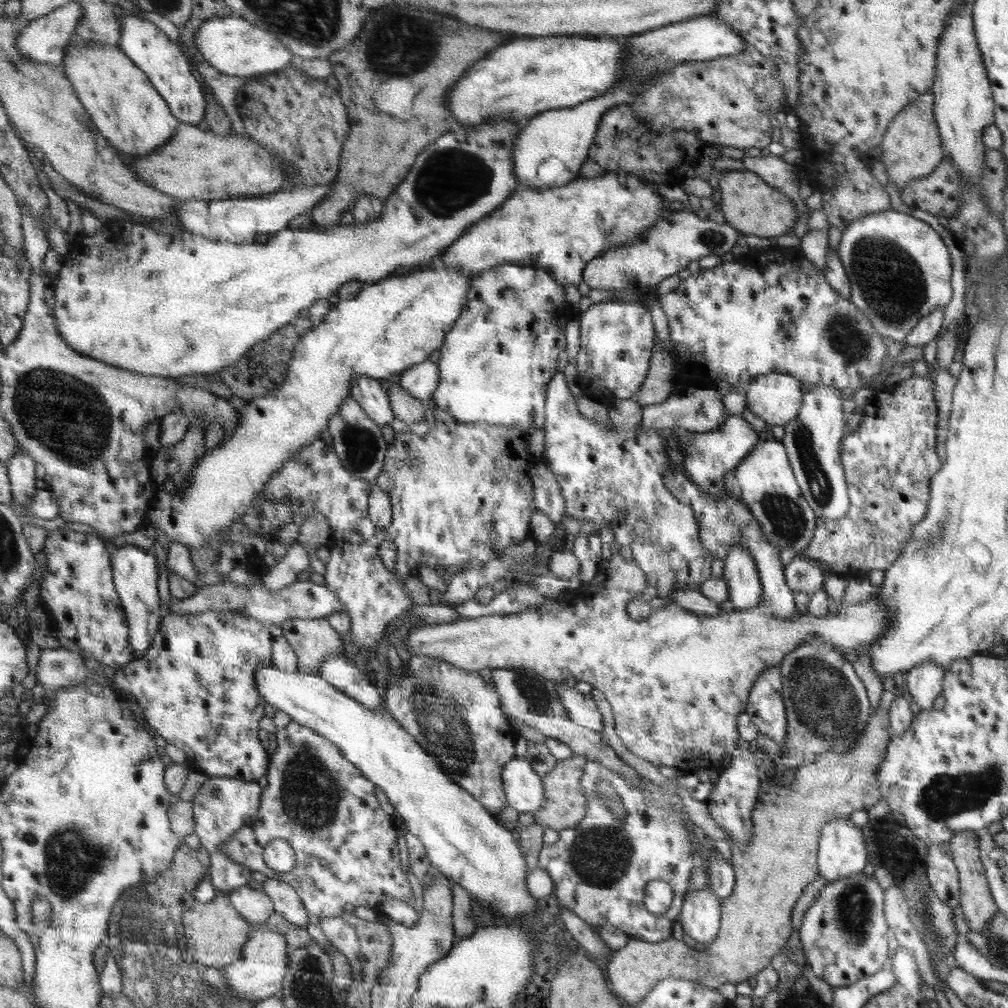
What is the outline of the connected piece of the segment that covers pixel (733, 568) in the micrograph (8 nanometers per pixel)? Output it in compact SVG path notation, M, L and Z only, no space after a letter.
M740 543L725 556L722 580L728 585L729 600L736 609L758 607L764 599L757 563Z

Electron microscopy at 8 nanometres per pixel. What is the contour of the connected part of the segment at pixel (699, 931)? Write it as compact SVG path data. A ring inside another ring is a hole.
M709 888L688 890L682 907L683 933L708 945L720 934L720 897Z

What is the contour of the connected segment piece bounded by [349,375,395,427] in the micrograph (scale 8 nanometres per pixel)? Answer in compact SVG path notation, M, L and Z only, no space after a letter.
M370 376L354 377L349 396L352 397L366 414L380 427L390 425L394 420L385 383Z

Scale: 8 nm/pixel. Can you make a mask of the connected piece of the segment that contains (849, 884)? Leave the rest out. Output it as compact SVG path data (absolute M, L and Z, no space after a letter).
M863 872L828 883L820 896L808 908L799 928L799 936L804 949L805 960L810 970L834 989L850 986L882 969L888 960L888 927L884 922L884 896L882 888Z

